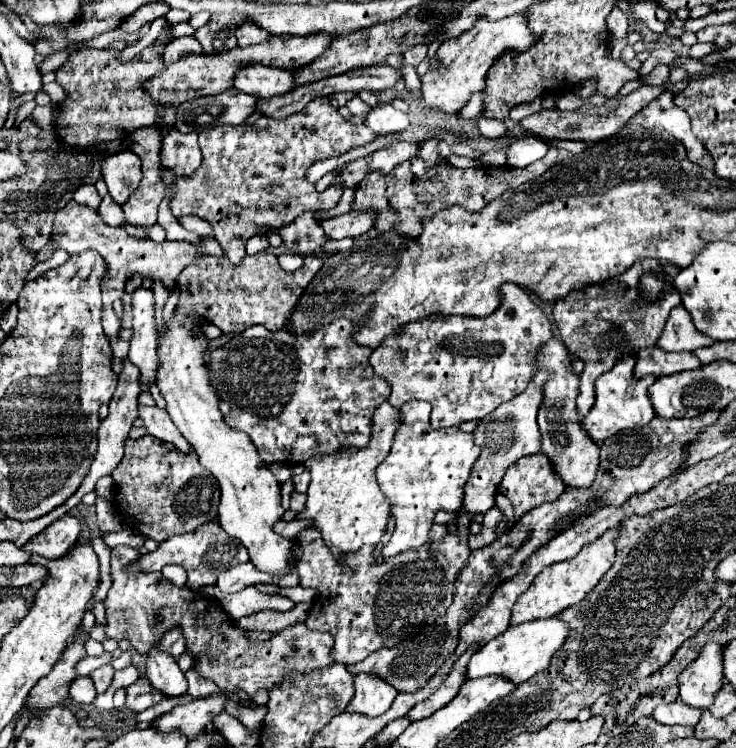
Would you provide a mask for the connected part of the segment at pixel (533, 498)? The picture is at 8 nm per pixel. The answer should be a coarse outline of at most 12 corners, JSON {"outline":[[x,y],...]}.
{"outline":[[543,454],[513,464],[499,488],[517,524],[565,492]]}

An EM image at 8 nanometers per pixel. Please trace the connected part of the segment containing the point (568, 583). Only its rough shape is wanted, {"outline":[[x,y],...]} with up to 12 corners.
{"outline":[[617,532],[545,568],[511,626],[579,604],[615,560]]}

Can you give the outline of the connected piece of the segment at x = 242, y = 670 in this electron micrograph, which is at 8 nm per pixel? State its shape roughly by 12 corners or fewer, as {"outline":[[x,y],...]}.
{"outline":[[111,550],[107,638],[147,654],[171,628],[201,678],[273,690],[333,664],[333,636],[297,622],[265,642],[217,598],[131,572]]}

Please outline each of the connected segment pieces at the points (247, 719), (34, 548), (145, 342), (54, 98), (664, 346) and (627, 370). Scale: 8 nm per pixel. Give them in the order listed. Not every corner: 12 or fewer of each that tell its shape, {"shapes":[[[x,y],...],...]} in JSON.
{"shapes":[[[229,700],[227,714],[249,730],[259,730],[267,714],[265,706],[243,708]],[[67,514],[33,536],[23,550],[53,560],[81,534]],[[133,292],[129,360],[141,370],[141,390],[159,366],[155,300]],[[45,84],[43,92],[49,94],[51,104],[59,104],[65,100],[59,84]],[[683,306],[671,310],[657,346],[693,352],[711,344]],[[635,358],[595,382],[585,432],[597,444],[655,418]]]}

